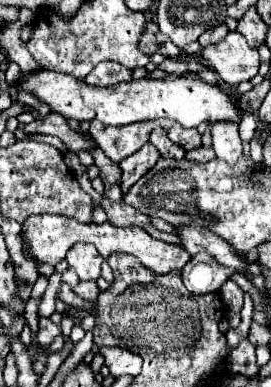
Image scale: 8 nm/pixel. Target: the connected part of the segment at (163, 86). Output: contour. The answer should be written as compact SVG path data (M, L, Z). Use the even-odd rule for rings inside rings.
M38 69L34 77L22 77L16 83L18 91L34 95L38 101L46 103L50 111L64 115L66 119L92 121L98 119L104 125L128 125L136 121L150 121L168 117L178 121L182 127L198 127L202 121L234 121L238 123L240 111L236 101L224 93L220 87L208 85L202 79L184 79L184 77L166 77L166 79L138 79L114 87L94 89L84 81L70 77L66 73L54 73Z

